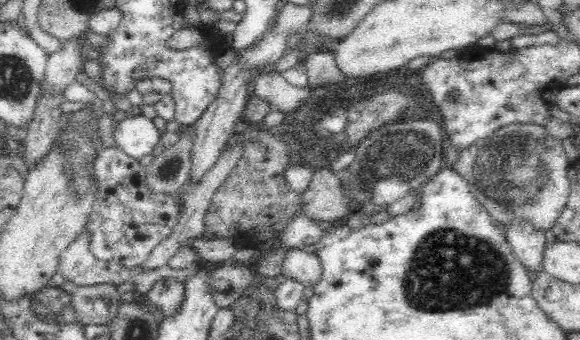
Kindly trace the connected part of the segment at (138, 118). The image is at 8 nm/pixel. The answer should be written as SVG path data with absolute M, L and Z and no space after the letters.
M131 113L118 117L113 134L116 147L136 160L152 154L162 138L160 131L156 129L156 119Z

